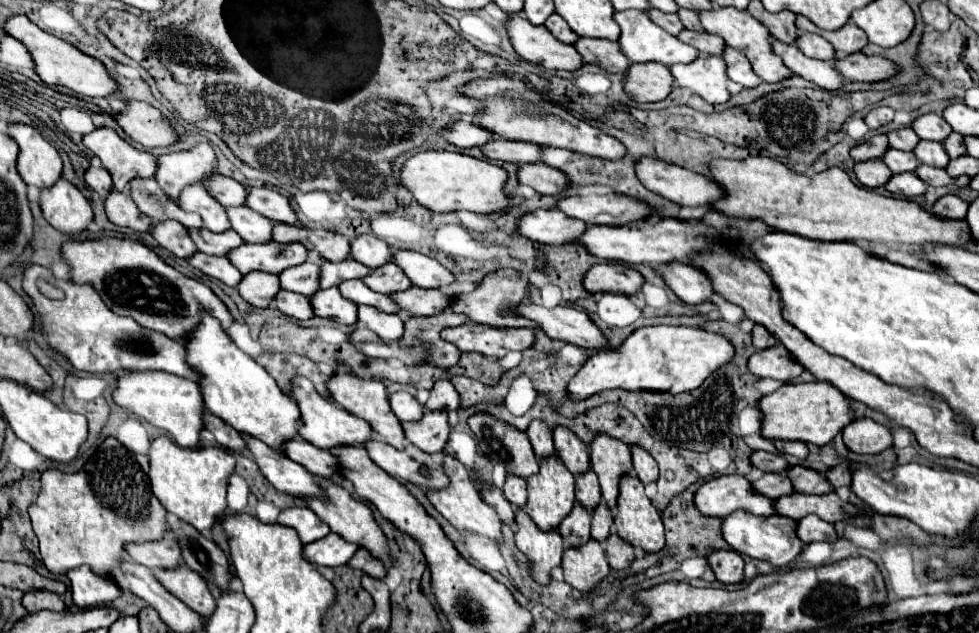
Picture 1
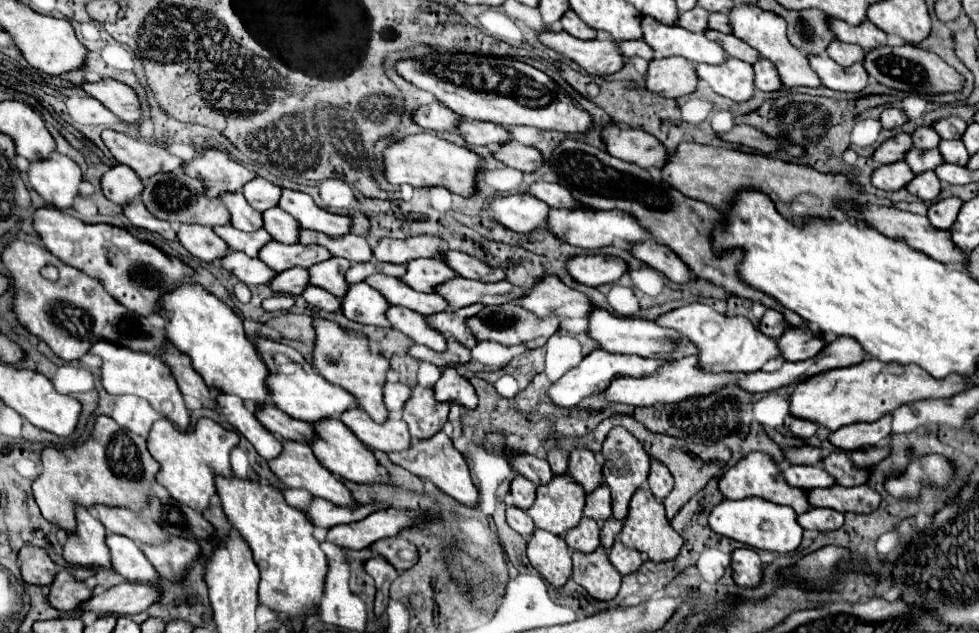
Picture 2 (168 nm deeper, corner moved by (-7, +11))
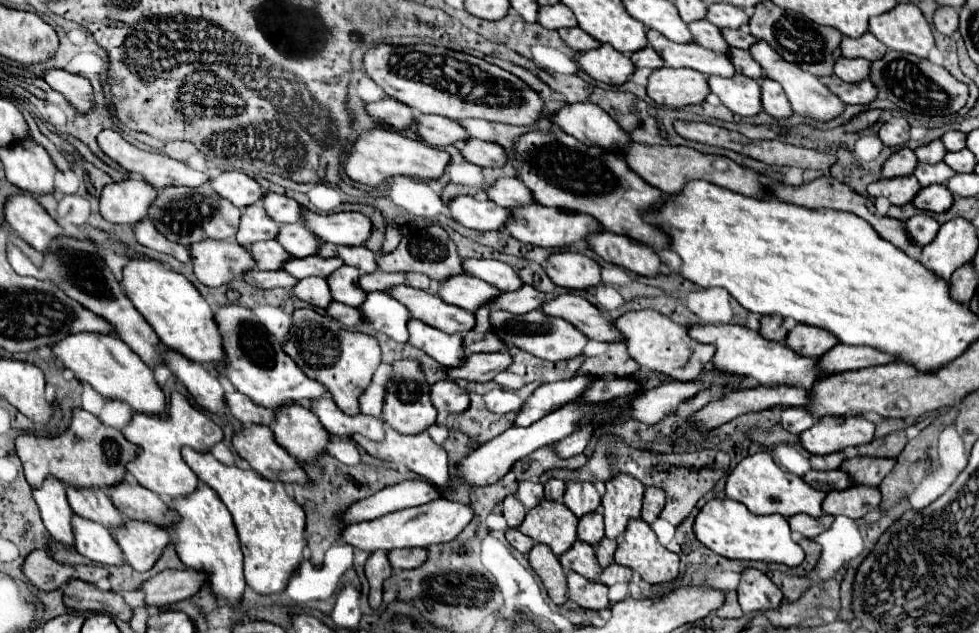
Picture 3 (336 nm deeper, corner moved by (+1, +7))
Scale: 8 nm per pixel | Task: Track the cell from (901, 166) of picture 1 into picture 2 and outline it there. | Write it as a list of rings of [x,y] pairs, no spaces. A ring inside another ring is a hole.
[[[913,148],[911,152],[907,152],[905,162],[911,166],[911,170],[915,174],[919,172],[927,172],[927,170],[935,170],[939,164],[943,164],[943,156],[939,150],[927,150],[927,152],[919,152],[919,148]]]

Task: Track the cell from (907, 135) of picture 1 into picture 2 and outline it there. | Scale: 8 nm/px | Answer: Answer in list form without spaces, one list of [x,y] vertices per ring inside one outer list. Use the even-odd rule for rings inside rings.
[[[929,126],[917,128],[913,132],[913,144],[919,150],[933,150],[933,148],[939,146],[939,142],[941,142],[941,136],[933,128],[929,128]]]

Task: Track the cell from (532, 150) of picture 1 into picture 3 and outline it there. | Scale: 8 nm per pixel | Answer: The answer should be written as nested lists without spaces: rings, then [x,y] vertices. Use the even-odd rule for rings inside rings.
[[[417,114],[413,130],[423,136],[427,144],[437,148],[449,144],[465,144],[469,138],[467,130],[459,122],[433,114]]]

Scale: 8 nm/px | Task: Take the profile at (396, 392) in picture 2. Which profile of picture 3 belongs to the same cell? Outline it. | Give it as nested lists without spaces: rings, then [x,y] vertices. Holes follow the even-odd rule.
[[[371,384],[367,388],[367,392],[363,392],[363,396],[361,396],[361,412],[371,414],[371,416],[381,416],[385,394],[387,394],[385,386]]]

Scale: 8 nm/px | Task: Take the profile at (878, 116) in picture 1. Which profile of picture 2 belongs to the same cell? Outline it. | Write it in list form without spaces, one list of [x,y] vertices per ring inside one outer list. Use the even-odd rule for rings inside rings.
[[[885,108],[883,114],[881,114],[881,124],[883,124],[883,128],[887,128],[887,130],[901,128],[905,122],[907,122],[907,116],[905,116],[905,112],[899,110],[899,108]]]

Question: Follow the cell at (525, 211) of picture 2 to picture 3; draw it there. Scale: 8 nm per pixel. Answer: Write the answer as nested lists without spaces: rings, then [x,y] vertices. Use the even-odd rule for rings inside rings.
[[[457,196],[449,202],[451,216],[465,228],[489,232],[501,230],[513,216],[511,210],[495,204],[493,200],[477,200],[471,196]]]

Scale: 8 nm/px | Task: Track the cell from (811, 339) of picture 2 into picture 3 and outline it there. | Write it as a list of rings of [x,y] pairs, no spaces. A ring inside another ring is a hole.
[[[797,324],[785,338],[785,346],[805,358],[819,358],[837,342],[839,340],[835,340],[831,332],[823,332],[823,328],[807,328],[807,324]]]

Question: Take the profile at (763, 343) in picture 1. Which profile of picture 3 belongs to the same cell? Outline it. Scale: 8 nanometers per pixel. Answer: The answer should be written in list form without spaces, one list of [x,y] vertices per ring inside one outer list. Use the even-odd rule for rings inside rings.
[[[761,316],[759,334],[771,342],[783,342],[787,336],[787,330],[783,326],[783,318],[781,316]]]

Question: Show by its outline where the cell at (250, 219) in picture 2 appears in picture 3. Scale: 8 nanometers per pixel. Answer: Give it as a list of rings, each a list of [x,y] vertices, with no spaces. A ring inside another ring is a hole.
[[[257,202],[243,210],[237,230],[237,242],[241,246],[249,246],[259,240],[273,240],[277,232],[279,232],[279,224],[269,220],[267,214],[263,212],[263,206]]]

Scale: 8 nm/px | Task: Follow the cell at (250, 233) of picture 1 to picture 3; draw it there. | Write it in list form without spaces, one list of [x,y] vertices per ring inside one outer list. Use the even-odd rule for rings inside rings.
[[[299,222],[297,224],[281,224],[279,234],[277,234],[275,240],[287,250],[287,254],[299,256],[299,258],[315,254],[315,248],[321,242],[313,232],[309,232]]]

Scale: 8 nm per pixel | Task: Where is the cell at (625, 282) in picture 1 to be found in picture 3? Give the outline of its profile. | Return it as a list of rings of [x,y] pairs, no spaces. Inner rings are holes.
[[[555,252],[547,260],[547,276],[563,288],[583,290],[601,282],[601,266],[583,254]]]

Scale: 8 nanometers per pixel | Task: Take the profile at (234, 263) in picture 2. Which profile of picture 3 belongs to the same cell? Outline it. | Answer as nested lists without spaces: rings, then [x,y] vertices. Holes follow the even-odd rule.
[[[249,270],[245,272],[243,276],[243,282],[251,284],[251,286],[257,286],[257,288],[293,288],[297,278],[293,276],[287,276],[287,272],[283,270],[275,270],[275,272],[261,272],[261,270]]]

